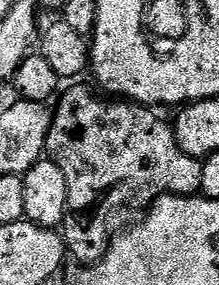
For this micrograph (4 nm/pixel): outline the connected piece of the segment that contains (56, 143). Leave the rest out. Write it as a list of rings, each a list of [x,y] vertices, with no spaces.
[[[75,87],[65,95],[58,100],[59,108],[53,111],[47,151],[69,181],[71,211],[83,215],[87,243],[80,245],[79,255],[83,259],[98,261],[107,254],[112,239],[124,230],[123,214],[127,210],[142,212],[162,195],[198,196],[203,190],[203,164],[181,149],[174,126],[170,122],[166,123],[158,115],[158,110],[146,105],[124,105],[102,94],[94,95],[83,87]]]

